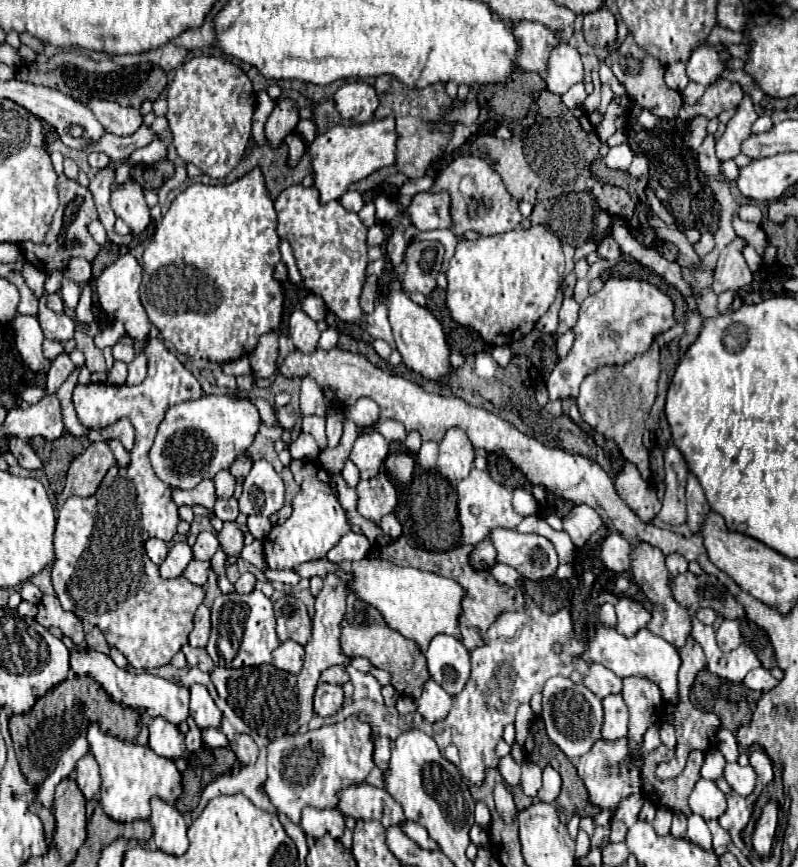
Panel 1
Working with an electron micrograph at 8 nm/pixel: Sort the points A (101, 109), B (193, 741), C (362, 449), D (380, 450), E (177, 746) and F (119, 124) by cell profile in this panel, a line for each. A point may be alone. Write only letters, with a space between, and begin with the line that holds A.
A F
B
C D
E

